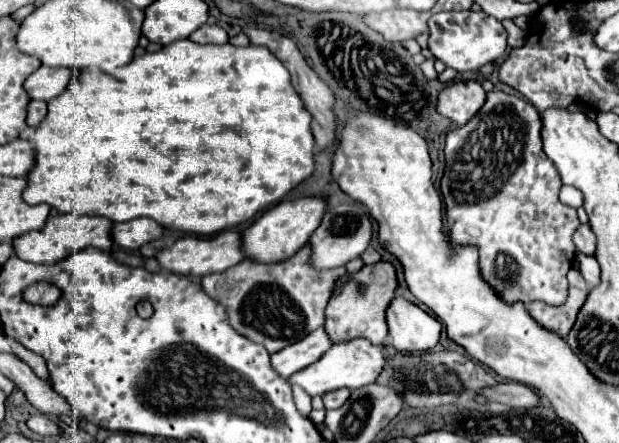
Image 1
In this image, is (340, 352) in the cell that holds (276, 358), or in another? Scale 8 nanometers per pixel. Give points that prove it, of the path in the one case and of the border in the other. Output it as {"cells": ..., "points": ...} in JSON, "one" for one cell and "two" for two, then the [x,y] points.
{"cells":"two","points":[[288,379],[295,373],[305,369],[305,367],[319,361],[334,344]]}

